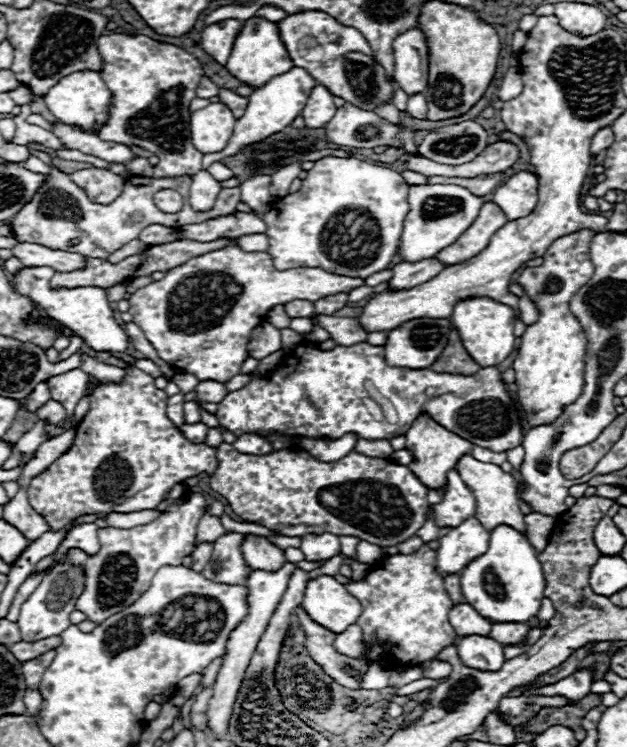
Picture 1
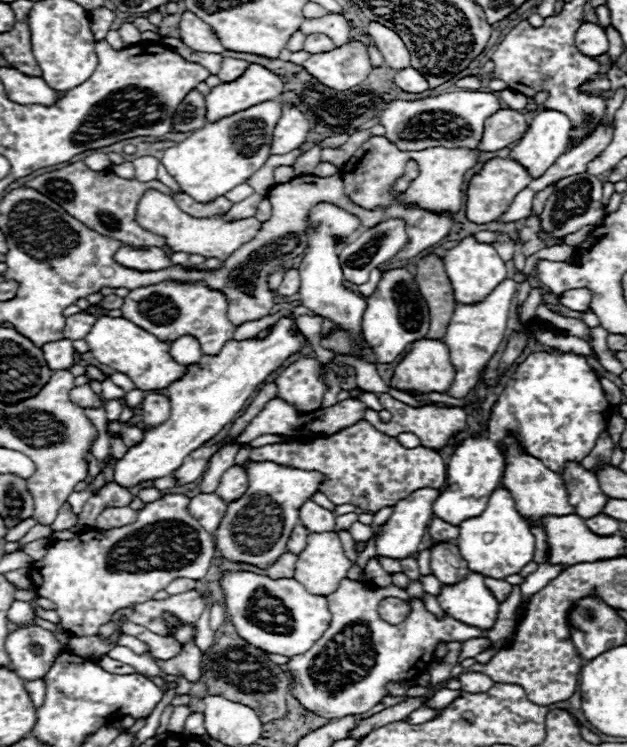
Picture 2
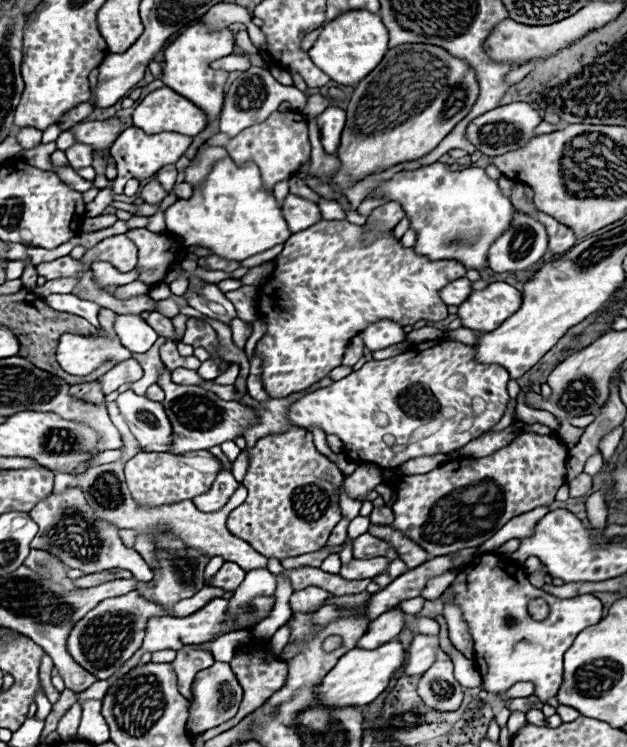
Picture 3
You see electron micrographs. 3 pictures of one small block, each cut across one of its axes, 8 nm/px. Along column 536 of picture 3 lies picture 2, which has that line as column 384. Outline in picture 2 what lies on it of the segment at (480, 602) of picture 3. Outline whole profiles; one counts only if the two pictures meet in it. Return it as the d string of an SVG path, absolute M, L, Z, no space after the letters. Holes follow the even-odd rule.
M344 578L336 592L326 596L332 612L328 632L324 632L324 636L308 652L292 656L286 662L288 672L292 674L292 696L316 716L332 720L368 712L380 704L384 696L388 696L388 682L412 680L418 676L434 660L434 648L440 640L466 642L470 638L486 636L488 632L462 624L450 616L438 620L420 600L412 602L412 612L402 624L390 626L378 616L378 604L386 596L408 600L406 590L396 586L370 588L362 582Z

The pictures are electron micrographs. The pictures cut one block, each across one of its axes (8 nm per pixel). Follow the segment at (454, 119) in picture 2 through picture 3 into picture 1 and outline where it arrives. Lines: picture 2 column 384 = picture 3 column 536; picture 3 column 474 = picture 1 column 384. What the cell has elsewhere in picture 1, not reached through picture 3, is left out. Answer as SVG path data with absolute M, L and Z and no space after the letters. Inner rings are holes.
M344 104L336 110L334 118L326 124L328 140L332 140L338 146L348 148L376 148L376 146L390 146L390 148L404 148L408 154L418 154L418 146L414 142L414 132L404 126L394 126L388 120L380 118L374 112L362 110L352 104Z

